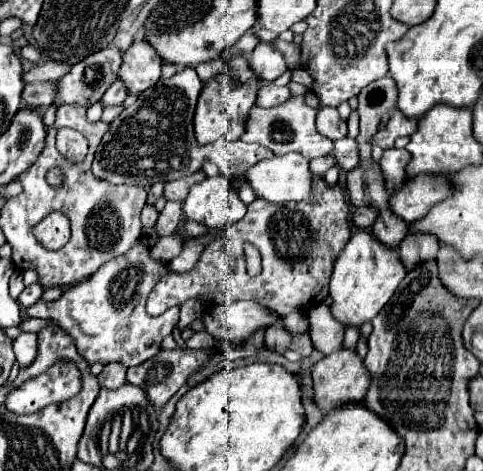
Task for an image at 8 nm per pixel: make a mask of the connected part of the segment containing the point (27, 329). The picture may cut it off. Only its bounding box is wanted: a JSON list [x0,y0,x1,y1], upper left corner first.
[18,319,54,333]

